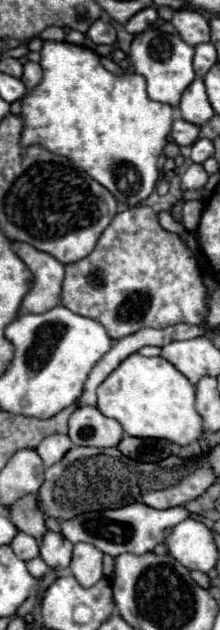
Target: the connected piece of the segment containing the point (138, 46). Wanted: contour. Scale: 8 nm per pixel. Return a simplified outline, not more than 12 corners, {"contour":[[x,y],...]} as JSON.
{"contour":[[149,28],[131,42],[147,96],[171,106],[195,78],[193,48]]}

